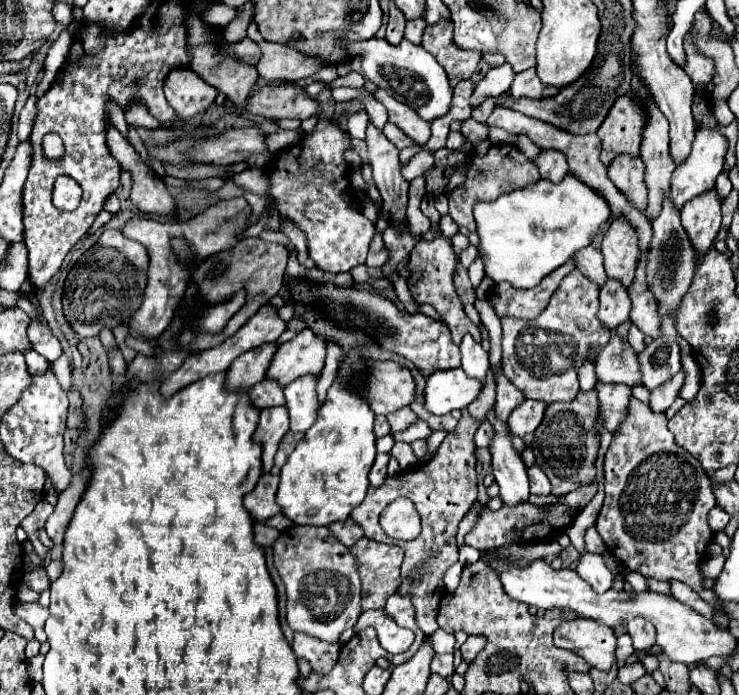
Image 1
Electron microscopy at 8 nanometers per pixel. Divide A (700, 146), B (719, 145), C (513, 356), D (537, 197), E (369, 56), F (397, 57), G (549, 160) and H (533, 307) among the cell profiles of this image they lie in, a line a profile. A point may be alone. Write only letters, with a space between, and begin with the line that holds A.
A B
C
D
E F
G
H

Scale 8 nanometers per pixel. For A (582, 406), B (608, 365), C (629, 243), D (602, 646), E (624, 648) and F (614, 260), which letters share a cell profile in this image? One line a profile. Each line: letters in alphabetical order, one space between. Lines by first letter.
A
B
C F
D
E

